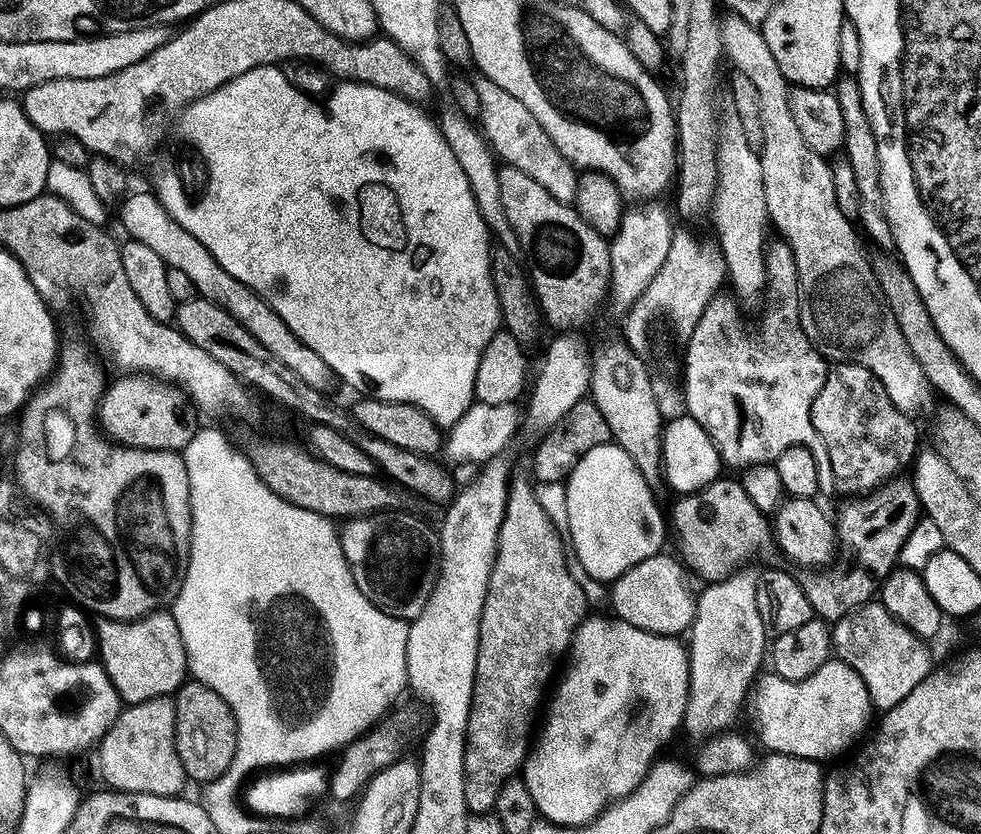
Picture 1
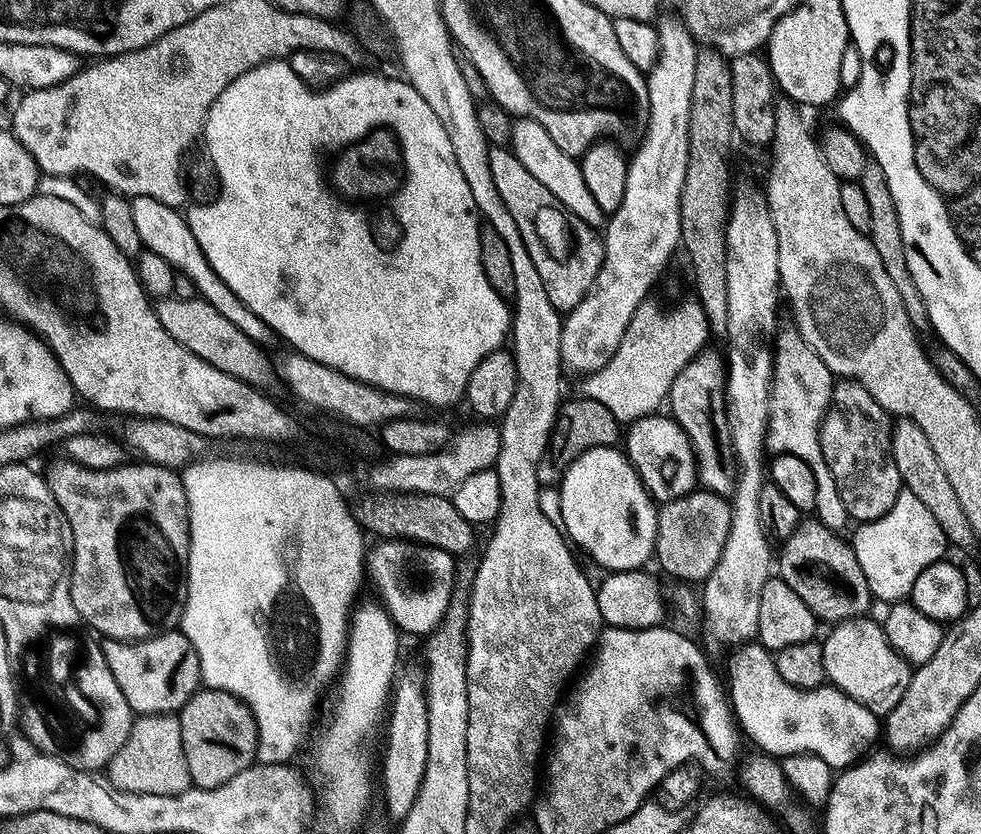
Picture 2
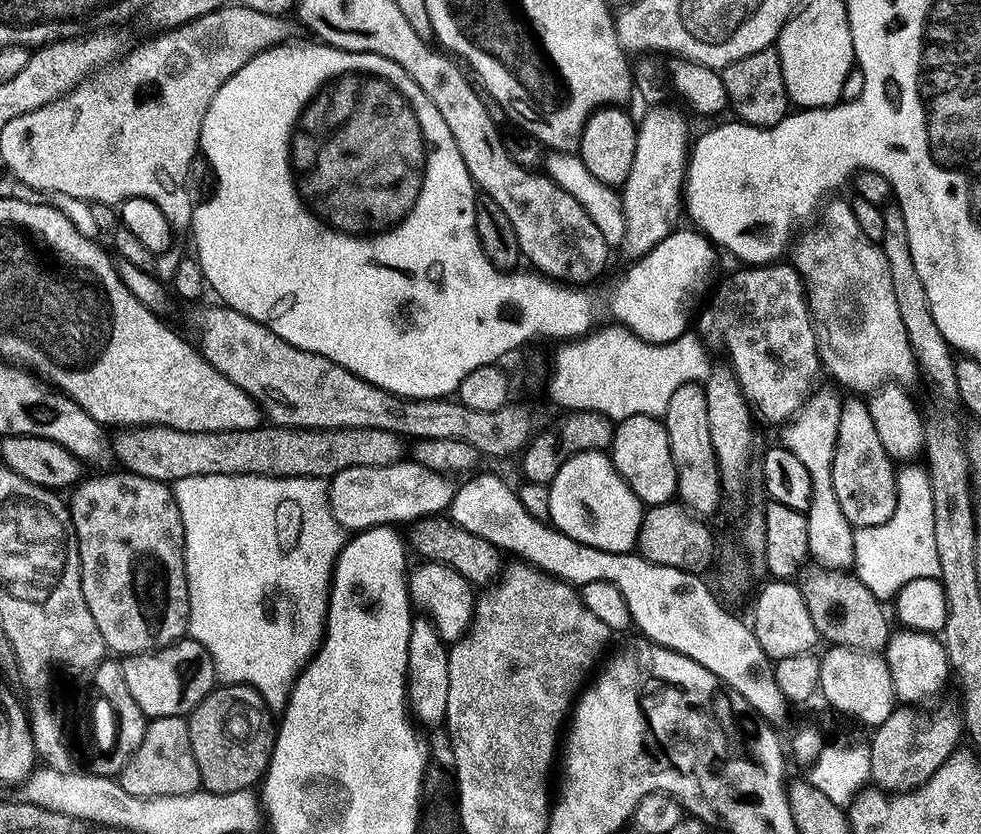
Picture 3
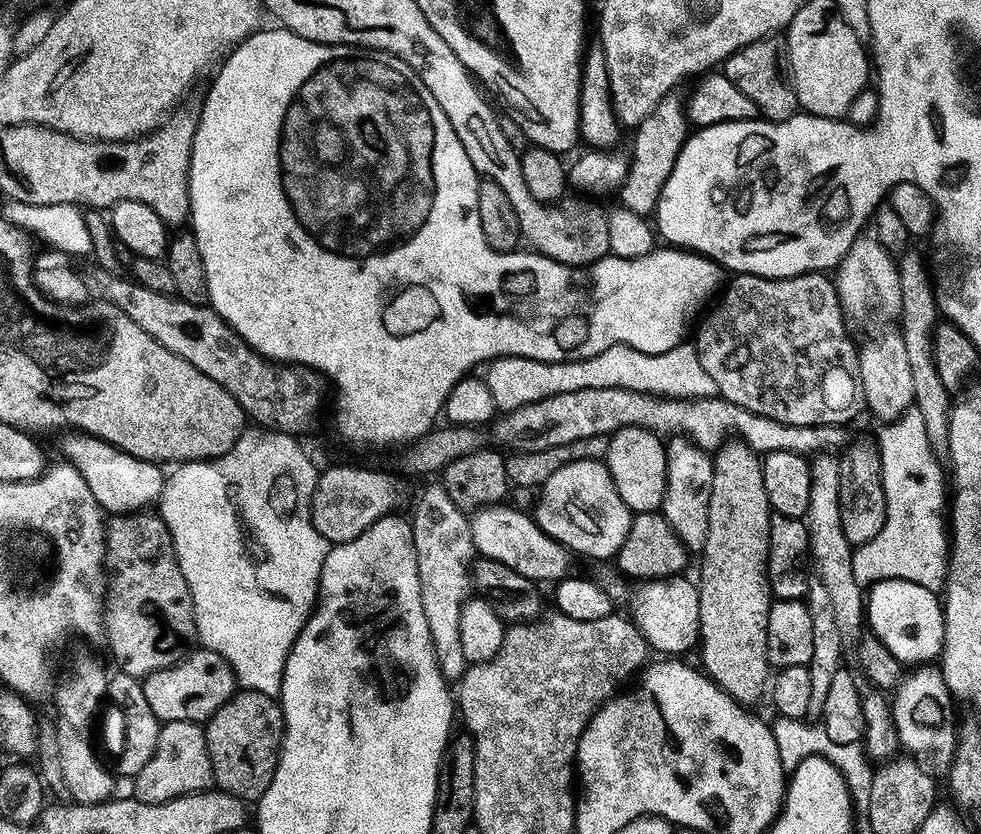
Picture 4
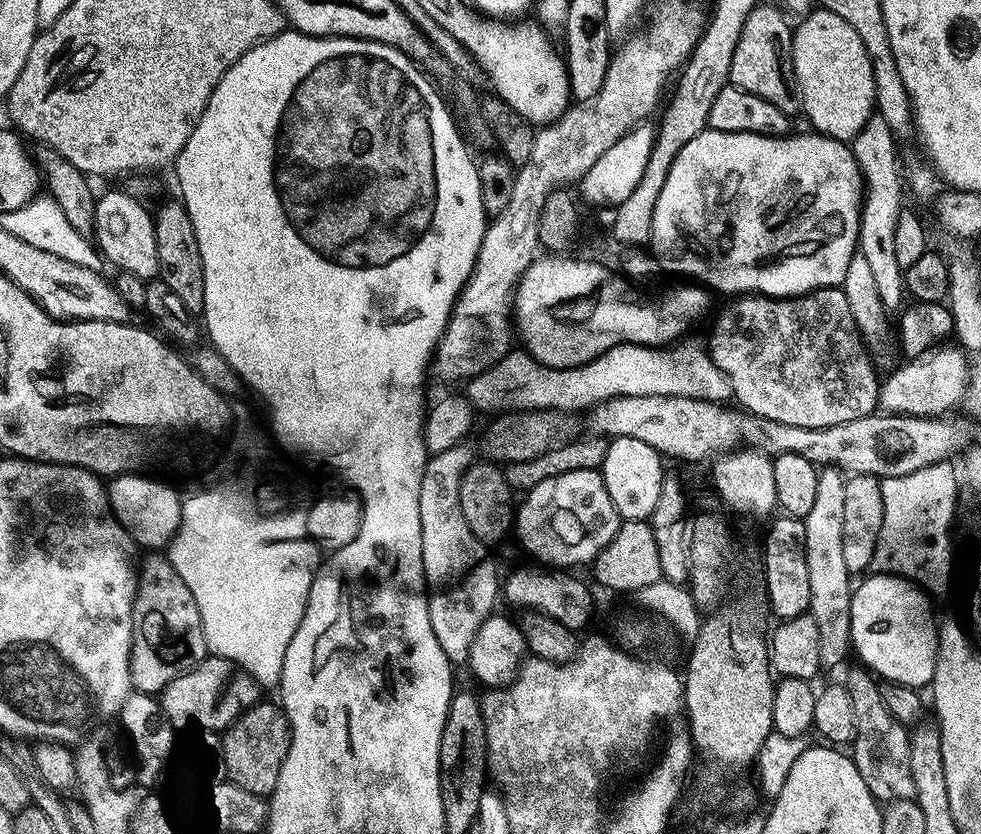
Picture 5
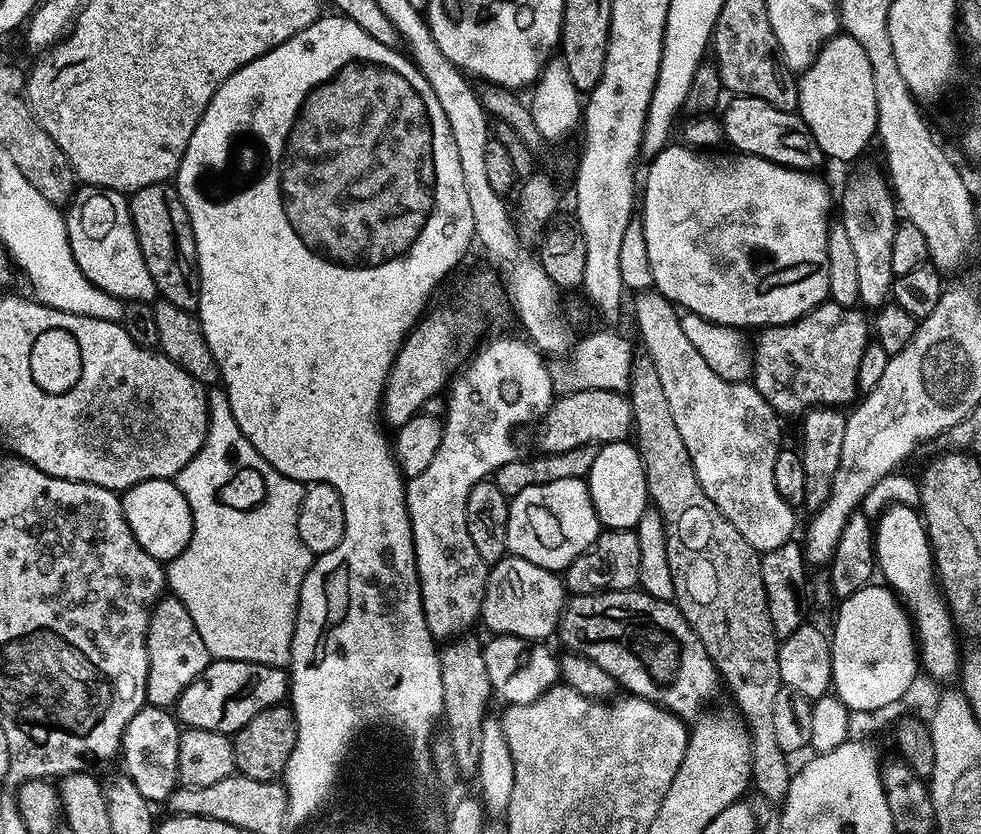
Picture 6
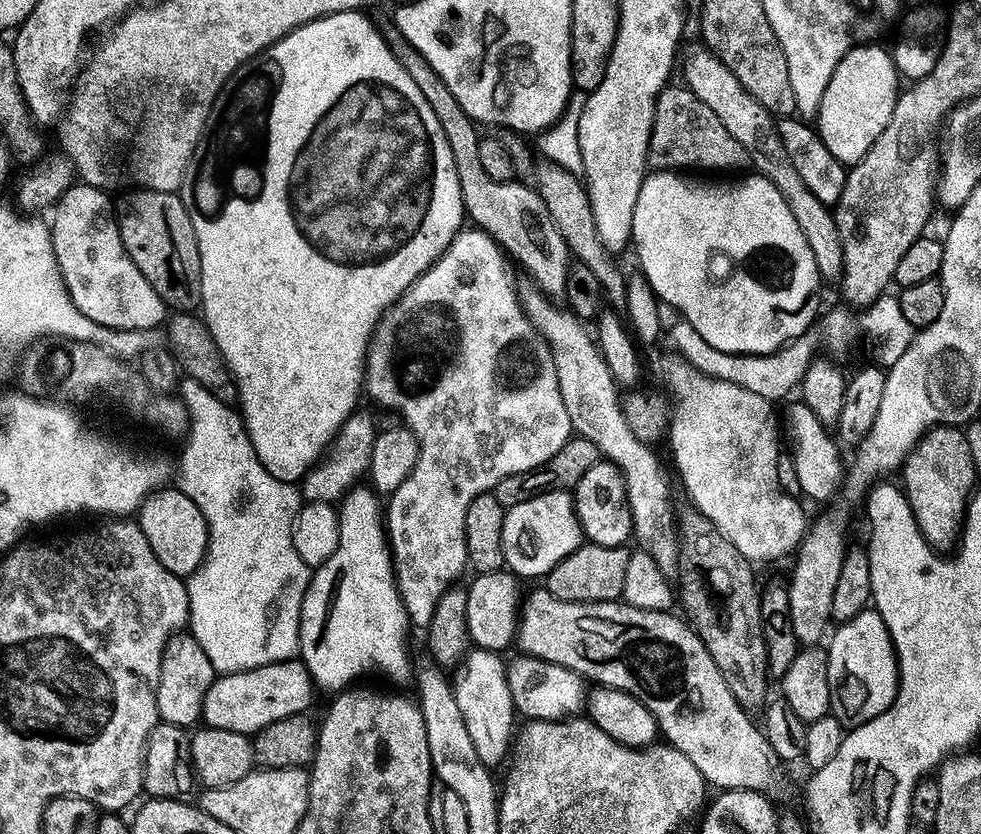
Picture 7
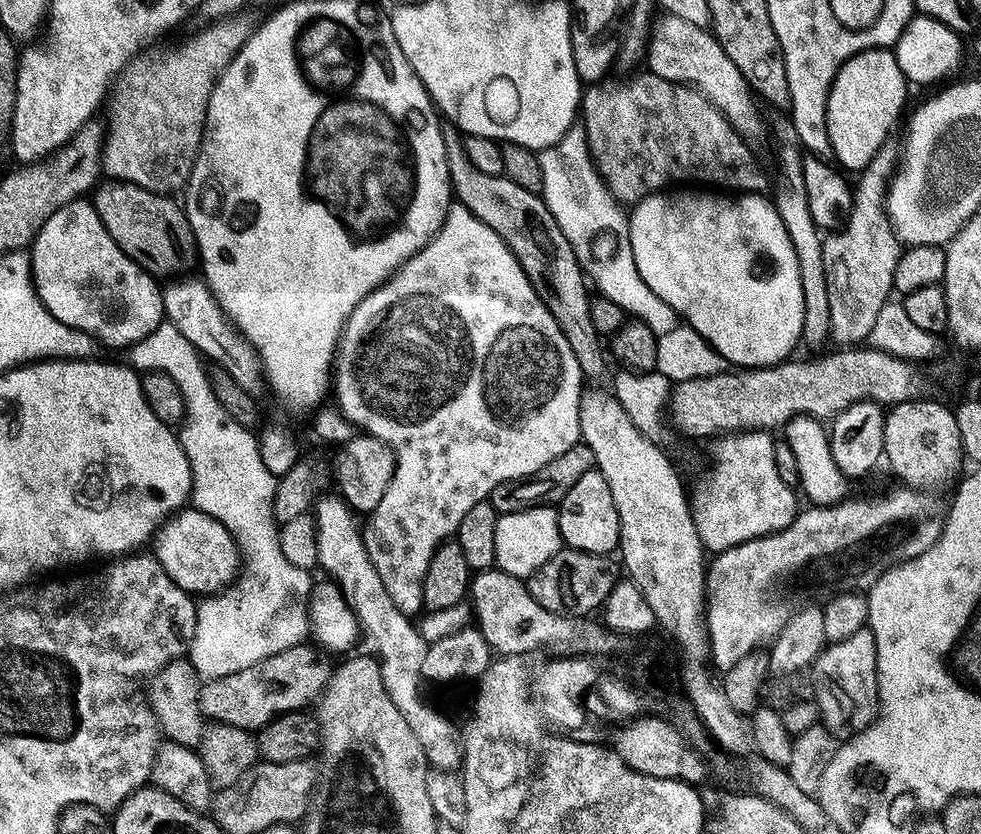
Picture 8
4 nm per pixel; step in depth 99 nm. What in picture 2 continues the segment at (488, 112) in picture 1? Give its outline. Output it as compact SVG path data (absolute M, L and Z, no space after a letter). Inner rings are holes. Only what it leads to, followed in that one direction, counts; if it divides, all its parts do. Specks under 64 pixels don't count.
M513 119L510 151L526 170L530 170L530 174L534 174L534 178L538 178L538 182L542 182L542 186L546 186L546 190L550 190L550 194L554 194L554 198L558 198L558 202L562 202L566 210L570 210L570 214L574 214L574 218L582 218L582 222L597 230L605 227L606 214L582 179L579 159L566 154L566 150L558 150L554 138L550 138L536 120Z

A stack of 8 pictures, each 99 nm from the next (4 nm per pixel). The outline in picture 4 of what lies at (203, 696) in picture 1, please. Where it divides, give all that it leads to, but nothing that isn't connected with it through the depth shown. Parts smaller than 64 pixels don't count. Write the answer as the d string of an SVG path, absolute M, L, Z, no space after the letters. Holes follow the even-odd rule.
M251 690L237 691L236 695L228 699L206 721L203 729L206 734L206 746L210 750L215 787L219 791L229 792L231 796L236 796L239 800L259 802L274 778L274 770L280 761L280 748L284 744L284 711L280 708L279 699Z

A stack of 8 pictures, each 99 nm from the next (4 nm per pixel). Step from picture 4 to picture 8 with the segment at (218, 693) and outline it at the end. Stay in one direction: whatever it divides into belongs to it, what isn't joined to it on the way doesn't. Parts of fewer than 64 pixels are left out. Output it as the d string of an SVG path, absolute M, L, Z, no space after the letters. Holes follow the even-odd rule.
M305 642L295 644L290 650L266 658L260 664L250 666L232 676L223 677L219 719L225 724L233 724L239 728L259 730L265 728L271 720L307 709L307 704L314 703L327 690L328 683L329 688L333 683L334 668L333 665L328 665L327 658L329 659L319 647Z

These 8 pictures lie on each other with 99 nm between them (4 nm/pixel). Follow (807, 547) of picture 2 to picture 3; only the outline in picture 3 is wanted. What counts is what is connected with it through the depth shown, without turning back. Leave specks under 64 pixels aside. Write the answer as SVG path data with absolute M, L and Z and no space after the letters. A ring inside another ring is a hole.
M808 562L798 573L802 598L806 598L806 610L814 621L820 640L832 646L846 646L859 652L883 653L888 645L890 627L885 605L862 582L848 570L824 568L815 562Z

